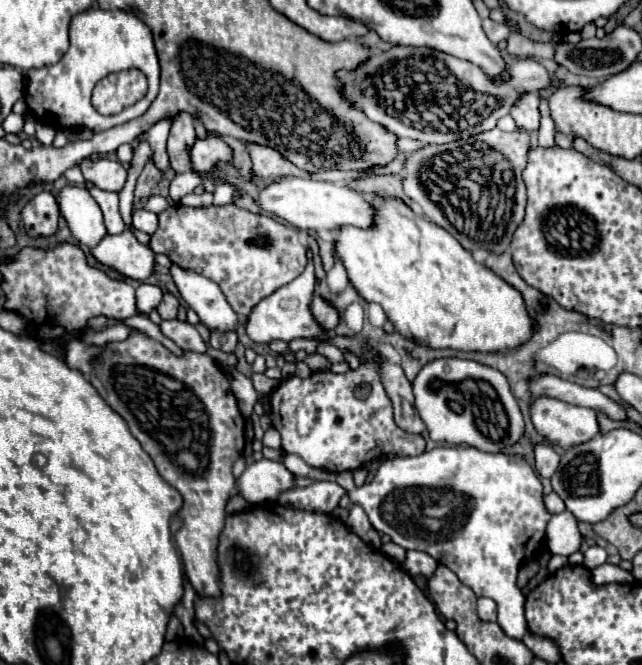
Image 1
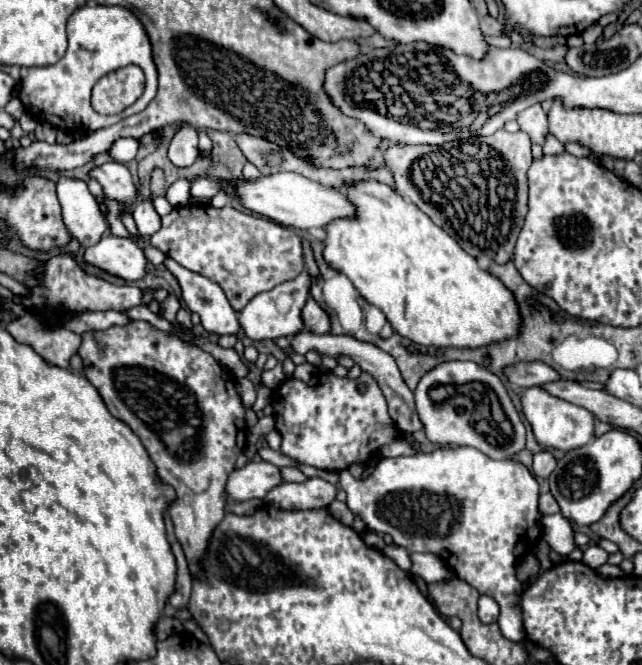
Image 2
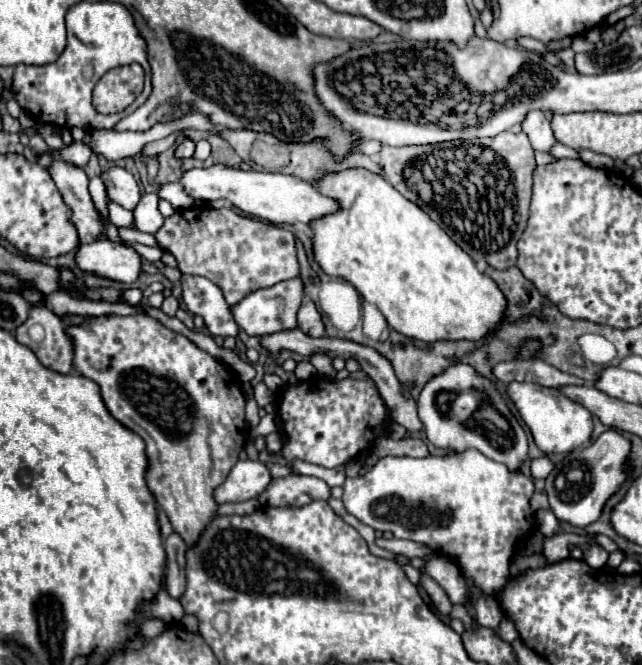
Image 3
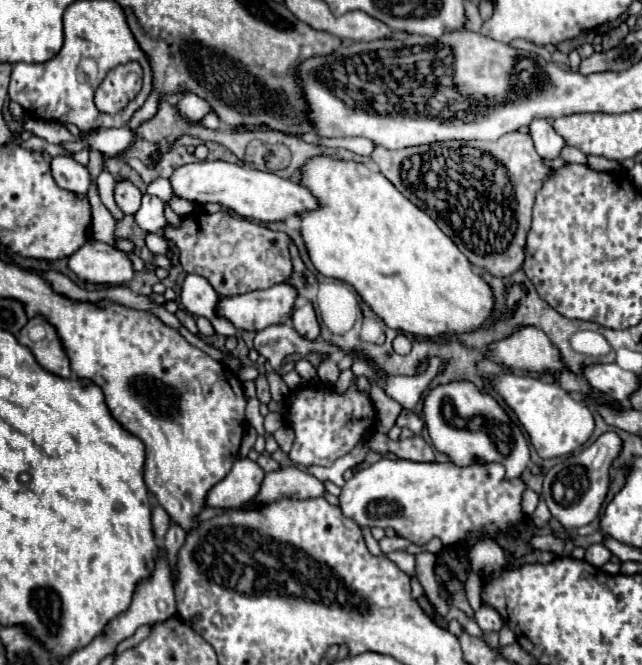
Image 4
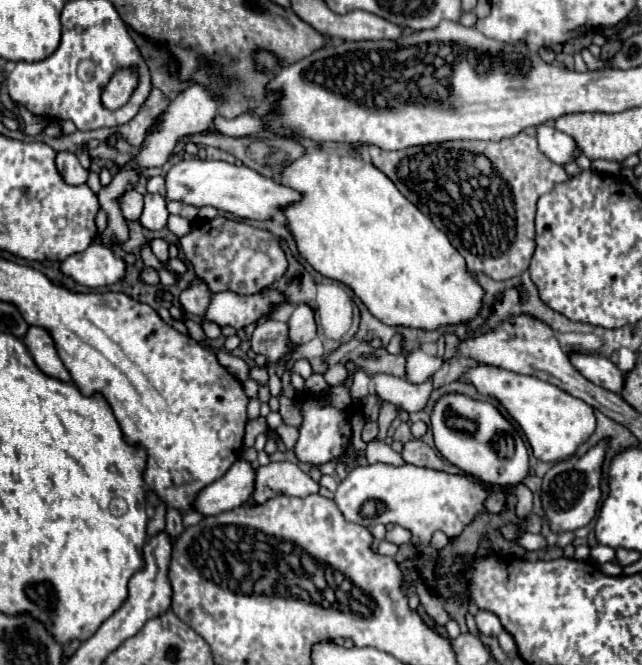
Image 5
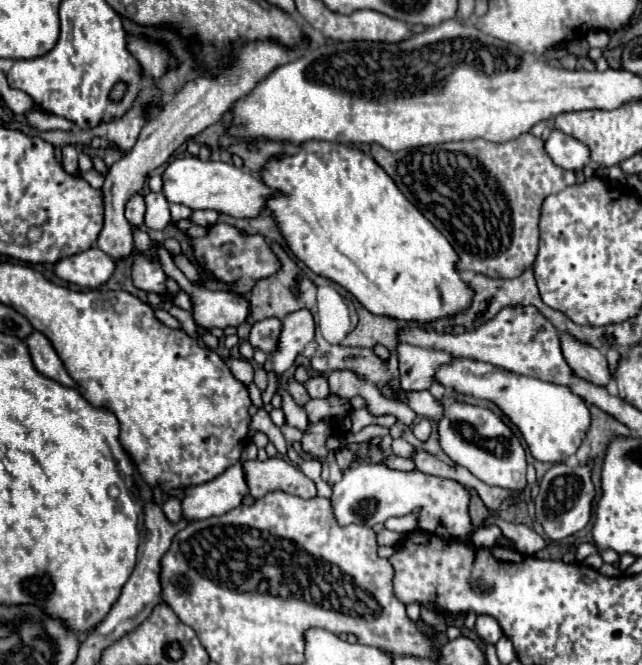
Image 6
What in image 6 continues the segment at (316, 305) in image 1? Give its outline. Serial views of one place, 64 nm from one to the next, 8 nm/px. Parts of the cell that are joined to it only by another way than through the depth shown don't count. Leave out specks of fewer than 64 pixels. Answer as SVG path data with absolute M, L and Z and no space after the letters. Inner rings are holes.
M296 310L282 320L280 340L272 352L274 372L282 378L284 372L294 364L296 356L314 340L314 320L308 310ZM278 385L277 393L282 396L281 409L285 416L285 423L291 427L305 431L308 427L307 414L303 406L298 405L281 385Z

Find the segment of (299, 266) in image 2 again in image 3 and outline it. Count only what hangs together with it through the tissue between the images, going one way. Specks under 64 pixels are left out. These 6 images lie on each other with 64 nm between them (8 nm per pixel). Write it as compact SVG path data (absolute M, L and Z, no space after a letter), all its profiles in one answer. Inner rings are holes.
M188 208L188 210L176 210L174 216L164 220L164 226L154 234L160 248L168 250L176 262L180 272L184 274L196 274L212 280L222 292L228 304L240 302L244 296L250 292L256 292L260 288L270 288L278 282L296 278L300 274L298 260L296 260L296 248L294 248L294 234L282 228L276 228L274 224L262 222L258 218L248 218L242 214L236 214L232 208L222 208L222 210L208 210L208 228L200 220L200 210Z

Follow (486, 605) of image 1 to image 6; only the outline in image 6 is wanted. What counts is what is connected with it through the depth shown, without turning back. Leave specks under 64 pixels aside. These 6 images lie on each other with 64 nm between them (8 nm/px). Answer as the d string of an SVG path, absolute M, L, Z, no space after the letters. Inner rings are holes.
M478 616L476 618L476 634L486 642L486 644L496 644L502 636L502 630L498 622L492 616Z

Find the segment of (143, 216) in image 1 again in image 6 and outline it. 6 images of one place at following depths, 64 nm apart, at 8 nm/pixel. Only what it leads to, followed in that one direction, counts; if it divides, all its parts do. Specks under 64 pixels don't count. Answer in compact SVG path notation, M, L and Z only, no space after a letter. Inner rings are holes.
M150 192L146 196L146 218L144 224L152 230L164 230L170 224L170 208L168 200L160 192Z

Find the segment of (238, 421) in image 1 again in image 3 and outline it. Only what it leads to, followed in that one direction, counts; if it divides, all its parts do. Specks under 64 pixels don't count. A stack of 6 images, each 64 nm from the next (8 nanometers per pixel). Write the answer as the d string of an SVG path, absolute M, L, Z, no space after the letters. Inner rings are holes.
M104 314L104 316L88 316L84 318L82 324L66 324L68 328L68 336L72 336L72 344L76 344L76 356L74 356L74 368L78 374L94 380L100 390L102 390L102 398L106 408L110 410L110 414L124 424L128 430L136 432L144 442L146 442L146 456L148 456L148 470L146 470L146 484L152 490L152 494L156 496L156 502L162 506L162 510L168 514L172 528L186 540L186 546L192 546L202 530L206 528L206 524L214 518L214 512L218 508L218 504L212 498L212 492L226 480L226 476L230 474L232 466L238 462L238 454L246 444L246 434L248 434L248 426L246 426L246 418L244 418L244 406L246 406L246 396L242 390L240 380L224 366L220 364L214 356L210 356L208 352L200 350L194 342L190 342L186 336L168 330L164 324L160 324L156 318L148 316L148 314L132 314L132 316L118 316L118 314Z

